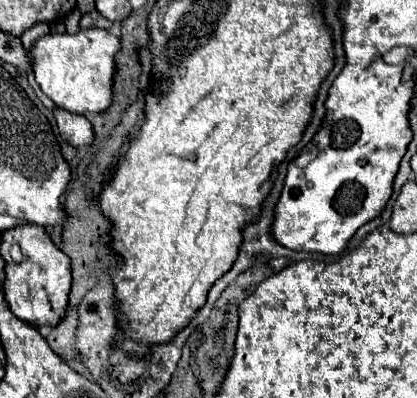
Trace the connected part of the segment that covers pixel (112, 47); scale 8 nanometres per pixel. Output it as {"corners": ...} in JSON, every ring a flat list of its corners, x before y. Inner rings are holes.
{"corners":[[101,28,79,30,77,34,49,34,35,42,31,56,35,60,35,80,57,108,71,114,103,114,113,102,113,84,117,74,115,54,119,38]]}

